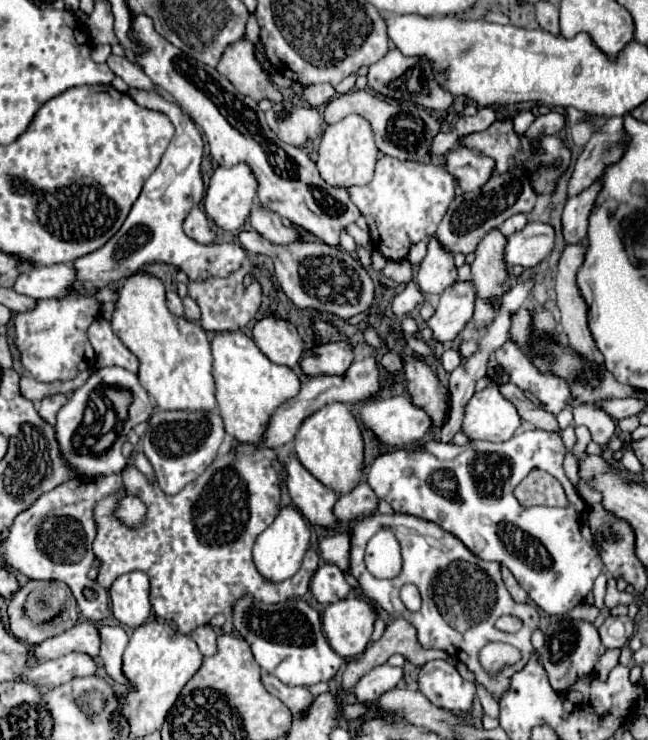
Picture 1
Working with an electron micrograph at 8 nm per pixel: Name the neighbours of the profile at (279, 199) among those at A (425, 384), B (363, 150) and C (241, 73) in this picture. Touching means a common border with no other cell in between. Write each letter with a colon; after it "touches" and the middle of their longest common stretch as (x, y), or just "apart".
A: apart
B: touches (326, 181)
C: touches (234, 86)

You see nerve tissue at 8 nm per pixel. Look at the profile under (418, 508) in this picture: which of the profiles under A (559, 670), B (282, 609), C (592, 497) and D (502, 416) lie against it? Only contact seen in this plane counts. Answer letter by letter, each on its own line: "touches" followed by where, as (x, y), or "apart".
A: touches (557, 616)
B: apart
C: touches (581, 497)
D: touches (491, 440)

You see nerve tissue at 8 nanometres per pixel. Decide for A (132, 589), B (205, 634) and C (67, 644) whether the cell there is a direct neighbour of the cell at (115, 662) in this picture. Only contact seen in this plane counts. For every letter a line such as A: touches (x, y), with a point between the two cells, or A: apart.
A: touches (121, 625)
B: apart
C: touches (101, 640)

